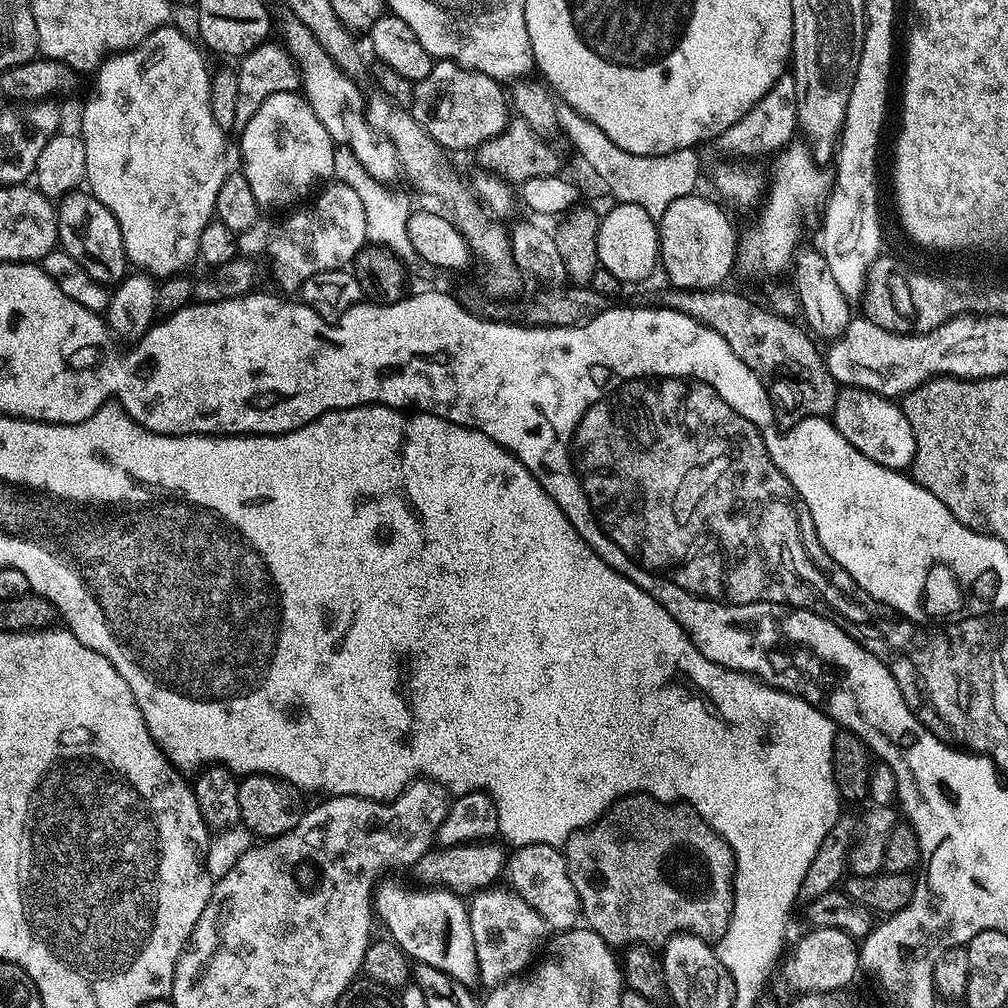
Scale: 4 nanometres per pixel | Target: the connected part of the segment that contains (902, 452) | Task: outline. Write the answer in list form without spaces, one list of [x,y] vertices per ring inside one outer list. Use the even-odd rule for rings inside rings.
[[[843,387],[836,395],[832,421],[839,433],[871,461],[896,471],[903,471],[911,465],[916,453],[913,427],[903,407],[893,399],[864,388]]]

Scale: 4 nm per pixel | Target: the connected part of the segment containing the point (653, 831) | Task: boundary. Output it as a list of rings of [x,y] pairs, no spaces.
[[[643,794],[623,796],[595,824],[575,832],[562,846],[562,851],[570,874],[570,882],[574,882],[574,890],[580,899],[583,923],[591,928],[593,932],[597,932],[606,943],[612,945],[613,949],[623,950],[629,944],[663,946],[667,944],[670,937],[677,934],[698,936],[702,940],[715,942],[726,934],[728,923],[732,917],[736,860],[732,857],[731,846],[697,812],[693,812],[676,802],[656,800],[653,796]]]

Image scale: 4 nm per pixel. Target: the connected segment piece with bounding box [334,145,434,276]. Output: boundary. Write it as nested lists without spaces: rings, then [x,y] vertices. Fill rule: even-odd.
[[[339,145],[334,154],[334,178],[341,184],[348,185],[352,190],[357,191],[358,198],[362,201],[362,208],[366,215],[366,232],[369,243],[381,244],[390,249],[395,256],[401,260],[409,273],[417,272],[420,276],[433,275],[434,269],[414,250],[410,243],[410,234],[406,234],[406,222],[404,217],[404,203],[409,199],[408,192],[392,190],[392,186],[385,181],[374,178],[362,162],[357,160],[353,152],[344,145]]]

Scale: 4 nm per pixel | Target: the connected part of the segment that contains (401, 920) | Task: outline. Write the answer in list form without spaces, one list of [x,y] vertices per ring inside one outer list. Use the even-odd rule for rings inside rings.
[[[377,883],[374,889],[374,912],[388,927],[387,935],[400,945],[416,964],[434,966],[460,984],[475,985],[480,978],[478,958],[474,950],[474,934],[470,930],[468,904],[455,892],[415,890],[400,884]]]

